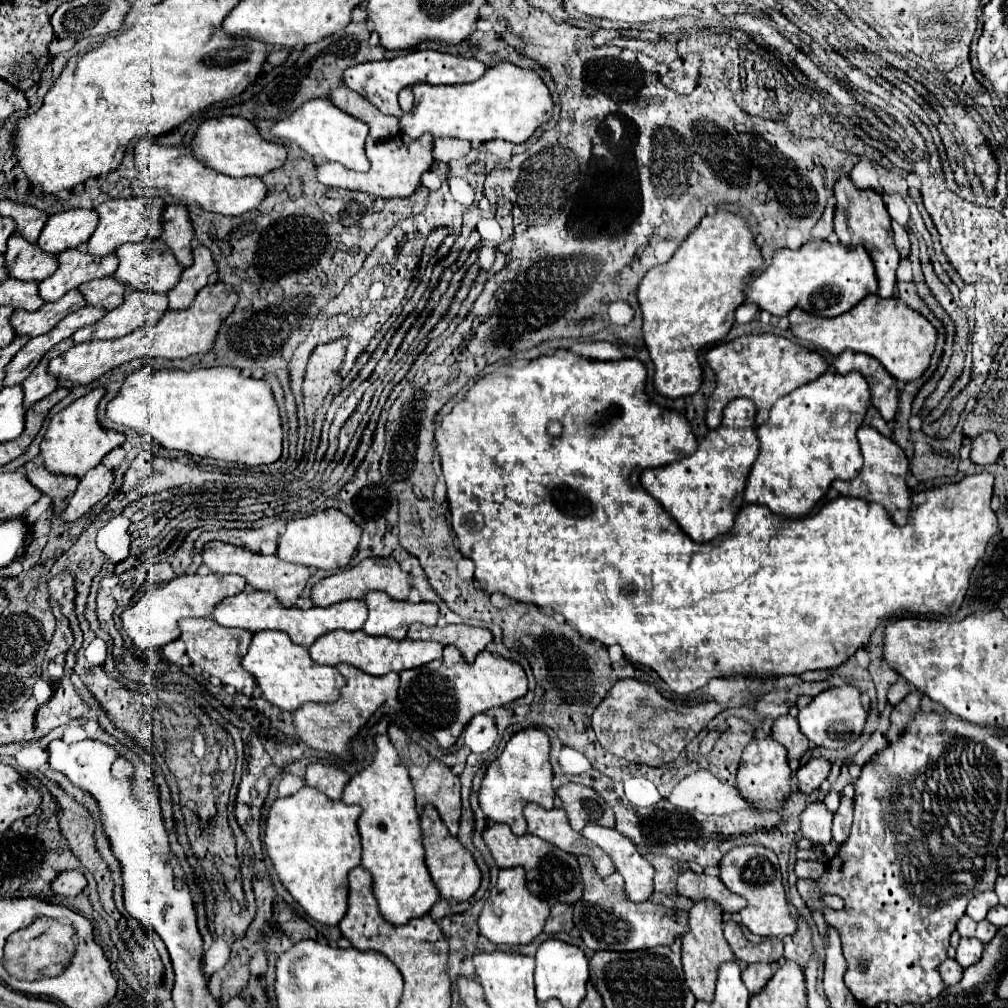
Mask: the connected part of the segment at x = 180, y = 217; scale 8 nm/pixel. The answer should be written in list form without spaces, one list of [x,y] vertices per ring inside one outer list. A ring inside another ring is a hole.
[[[170,205],[166,207],[164,213],[164,231],[162,231],[162,241],[172,247],[178,263],[182,267],[192,265],[192,241],[194,231],[192,231],[192,221],[188,215],[186,205]]]

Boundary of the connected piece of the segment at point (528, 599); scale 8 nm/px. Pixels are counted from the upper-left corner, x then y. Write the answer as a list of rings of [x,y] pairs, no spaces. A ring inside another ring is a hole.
[[[558,349],[554,355],[544,355],[540,359],[534,359],[526,365],[518,365],[518,367],[498,367],[494,373],[486,375],[484,379],[480,379],[466,395],[464,401],[460,401],[452,413],[444,415],[444,419],[440,421],[438,429],[436,429],[436,445],[438,445],[438,453],[440,453],[440,461],[442,461],[442,471],[444,471],[444,477],[446,477],[446,487],[448,487],[448,503],[450,503],[450,513],[452,513],[452,527],[454,527],[454,533],[458,533],[458,547],[460,547],[460,553],[464,557],[470,557],[472,553],[472,561],[476,565],[476,573],[474,577],[484,581],[486,583],[486,593],[492,595],[492,593],[504,593],[516,601],[522,601],[522,603],[534,603],[538,607],[554,607],[558,609],[568,623],[572,623],[582,635],[588,635],[596,641],[600,641],[602,645],[610,647],[610,645],[620,645],[626,659],[630,663],[640,663],[640,665],[648,665],[652,667],[666,683],[668,687],[678,693],[678,695],[688,695],[700,687],[704,687],[710,679],[714,677],[736,677],[736,675],[752,675],[752,677],[778,677],[778,675],[802,675],[804,671],[816,671],[816,669],[828,669],[828,667],[838,667],[842,665],[848,657],[852,657],[858,649],[864,649],[868,647],[870,643],[870,637],[874,633],[874,629],[878,627],[876,619],[880,619],[882,615],[890,615],[890,613],[900,613],[900,611],[908,611],[908,613],[940,613],[940,615],[954,615],[960,605],[962,605],[962,599],[966,595],[966,589],[968,589],[968,581],[970,581],[970,573],[972,569],[976,567],[978,559],[984,555],[984,549],[988,545],[988,539],[996,533],[996,515],[994,511],[990,509],[990,499],[992,499],[992,485],[994,485],[994,477],[990,473],[974,473],[974,475],[968,475],[964,477],[962,481],[958,483],[947,483],[940,485],[940,487],[932,487],[919,492],[911,492],[911,508],[908,515],[908,521],[904,527],[896,527],[894,523],[890,523],[890,517],[888,513],[884,511],[882,505],[878,503],[872,503],[872,501],[864,501],[864,499],[856,499],[856,497],[836,497],[832,501],[828,501],[818,513],[810,515],[810,517],[800,517],[800,519],[784,519],[784,517],[778,517],[774,515],[768,507],[758,504],[747,504],[742,507],[742,511],[739,511],[736,516],[736,527],[720,537],[716,537],[716,541],[712,543],[694,543],[680,527],[678,523],[662,509],[662,505],[652,499],[644,489],[642,485],[630,485],[630,481],[638,481],[640,479],[640,473],[642,469],[654,469],[654,467],[660,467],[660,465],[668,465],[676,459],[680,459],[682,455],[686,453],[694,453],[698,443],[696,443],[696,437],[692,433],[692,425],[686,421],[686,417],[674,413],[674,411],[666,411],[666,409],[660,409],[656,403],[652,403],[648,397],[646,397],[646,365],[638,359],[620,359],[620,361],[594,361],[594,359],[586,359],[586,357],[580,357],[568,349]],[[550,421],[558,421],[562,425],[562,433],[560,435],[550,435],[548,433],[548,423]]]

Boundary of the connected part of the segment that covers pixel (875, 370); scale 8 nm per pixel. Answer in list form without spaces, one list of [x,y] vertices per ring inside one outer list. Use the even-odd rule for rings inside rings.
[[[842,351],[840,355],[834,357],[834,367],[838,373],[850,373],[858,371],[866,377],[870,391],[872,391],[872,405],[882,413],[886,421],[892,421],[896,411],[898,411],[898,383],[888,375],[888,371],[882,367],[882,363],[866,353],[852,353]]]

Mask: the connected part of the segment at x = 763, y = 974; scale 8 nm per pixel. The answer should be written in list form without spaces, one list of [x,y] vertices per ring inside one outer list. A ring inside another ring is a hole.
[[[752,963],[742,971],[742,981],[752,995],[760,993],[770,977],[772,977],[770,963]]]

